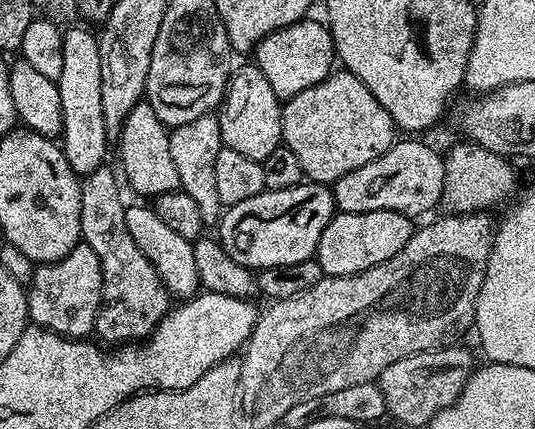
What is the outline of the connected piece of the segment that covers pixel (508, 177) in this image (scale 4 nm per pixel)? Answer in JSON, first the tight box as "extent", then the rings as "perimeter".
{"extent":[441,143,514,214],"perimeter":[[[473,143],[466,145],[454,145],[444,157],[444,191],[442,192],[441,204],[447,205],[451,214],[456,213],[476,213],[489,210],[489,205],[494,205],[497,201],[502,201],[514,189],[514,169],[509,160],[499,157],[496,153],[490,153],[482,146]]]}

